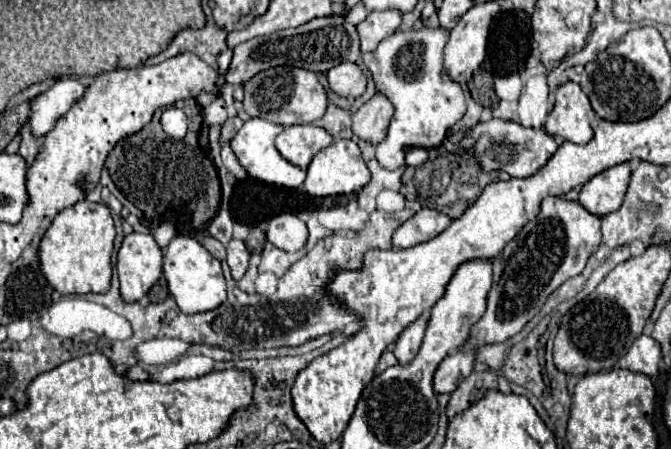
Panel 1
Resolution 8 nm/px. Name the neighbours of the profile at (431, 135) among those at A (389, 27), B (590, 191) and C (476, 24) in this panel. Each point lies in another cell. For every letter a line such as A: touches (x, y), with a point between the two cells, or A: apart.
A: touches (381, 41)
B: apart
C: touches (443, 64)

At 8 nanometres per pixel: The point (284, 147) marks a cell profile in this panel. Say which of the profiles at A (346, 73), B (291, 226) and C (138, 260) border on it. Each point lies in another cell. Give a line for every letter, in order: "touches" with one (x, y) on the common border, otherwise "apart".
A: apart
B: apart
C: apart

